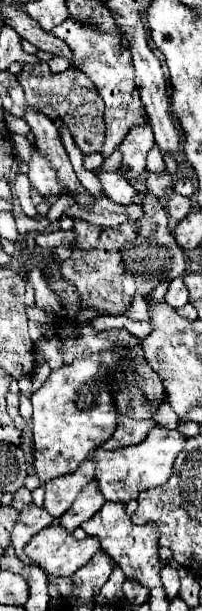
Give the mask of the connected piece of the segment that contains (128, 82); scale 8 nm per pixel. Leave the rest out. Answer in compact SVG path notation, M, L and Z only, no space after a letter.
M63 21L63 25L57 25L53 29L53 35L57 35L59 39L63 39L71 53L73 53L73 65L79 67L99 89L103 101L105 101L105 143L101 149L103 157L109 157L115 147L123 141L123 137L139 125L147 123L147 115L145 109L141 105L139 93L135 89L133 83L133 59L127 47L123 47L121 43L121 33L119 29L105 33L99 31L99 27L93 25L79 25L79 21Z

